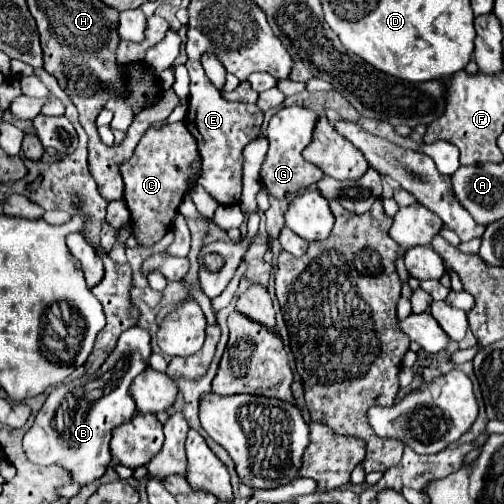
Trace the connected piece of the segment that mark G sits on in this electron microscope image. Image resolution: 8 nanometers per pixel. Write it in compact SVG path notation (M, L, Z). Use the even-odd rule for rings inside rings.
M282 107L270 119L270 125L268 125L270 149L268 149L262 169L260 169L260 181L274 199L284 199L286 195L296 195L296 193L308 189L310 185L316 185L324 177L324 173L316 165L308 163L302 157L304 147L312 141L316 121L318 121L318 115L304 107Z

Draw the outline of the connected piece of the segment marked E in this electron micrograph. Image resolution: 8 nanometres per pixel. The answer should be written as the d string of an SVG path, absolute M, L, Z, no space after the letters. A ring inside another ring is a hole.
M186 61L190 73L190 103L186 115L186 127L198 141L202 155L202 173L198 183L222 205L234 205L240 201L242 191L242 147L260 135L262 111L258 105L244 105L226 101L212 81L206 77L200 61Z

